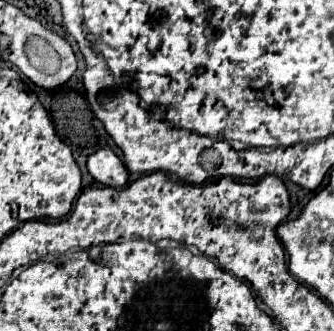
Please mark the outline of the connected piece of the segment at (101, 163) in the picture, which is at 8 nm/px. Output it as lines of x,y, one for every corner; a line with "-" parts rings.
109,148
91,154
87,160
87,168
97,182
111,188
121,188
129,180
129,170
125,168
123,160

